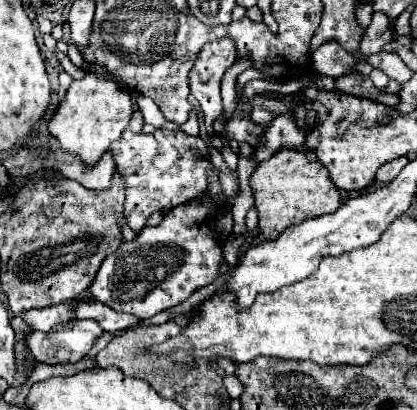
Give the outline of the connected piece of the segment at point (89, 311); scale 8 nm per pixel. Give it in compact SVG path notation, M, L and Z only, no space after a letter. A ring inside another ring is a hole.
M91 301L91 303L79 303L75 307L75 319L95 319L103 331L107 333L117 333L117 331L125 331L129 327L139 325L141 321L135 315L129 315L125 311L115 311L99 301Z

